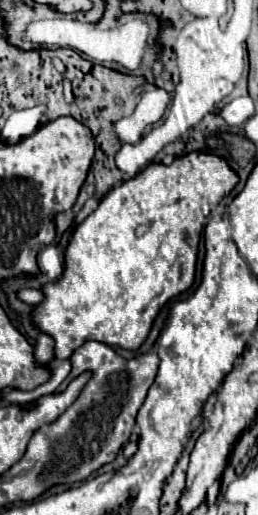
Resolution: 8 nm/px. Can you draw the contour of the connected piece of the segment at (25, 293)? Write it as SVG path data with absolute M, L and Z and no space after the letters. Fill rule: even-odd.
M32 288L20 290L17 293L17 296L23 302L31 305L36 305L44 299L44 295L41 290Z

